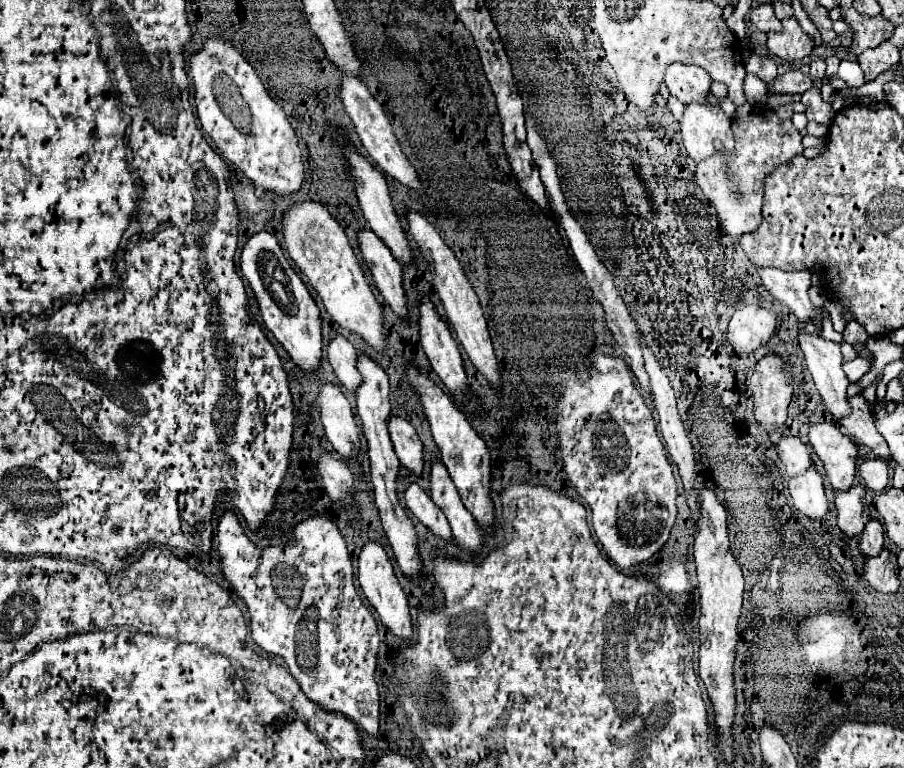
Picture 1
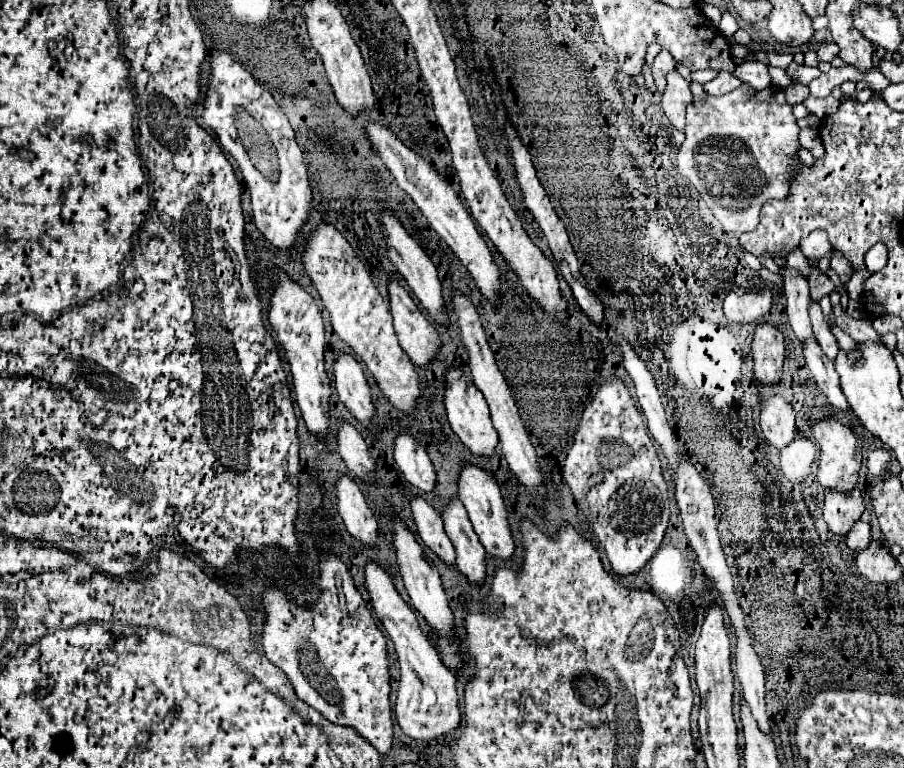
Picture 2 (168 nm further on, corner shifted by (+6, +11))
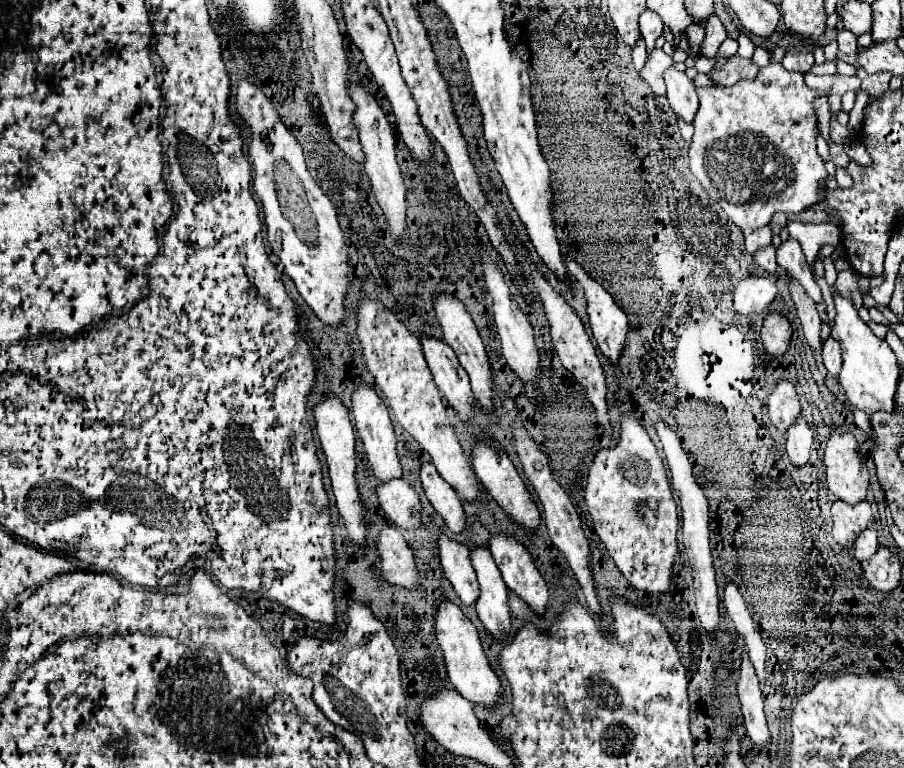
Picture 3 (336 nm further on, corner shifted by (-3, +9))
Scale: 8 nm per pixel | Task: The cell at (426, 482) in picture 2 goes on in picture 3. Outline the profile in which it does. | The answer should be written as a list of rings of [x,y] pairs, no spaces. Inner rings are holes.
[[[425,462],[421,466],[421,482],[435,512],[445,520],[451,532],[459,534],[467,524],[467,516],[463,512],[463,504],[457,498],[455,490],[439,476],[439,472],[431,462]]]

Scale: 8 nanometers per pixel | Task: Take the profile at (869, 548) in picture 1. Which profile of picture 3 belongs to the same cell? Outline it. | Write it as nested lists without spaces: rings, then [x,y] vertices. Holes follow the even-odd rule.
[[[867,528],[867,530],[863,530],[859,534],[859,538],[855,542],[855,548],[853,548],[855,550],[855,558],[859,562],[865,562],[865,560],[869,560],[877,552],[877,548],[879,548],[877,530],[875,528]]]

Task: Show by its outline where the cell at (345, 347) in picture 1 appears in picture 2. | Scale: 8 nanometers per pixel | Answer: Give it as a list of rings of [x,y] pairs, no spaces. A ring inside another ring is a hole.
[[[342,352],[336,356],[332,368],[340,400],[350,410],[350,414],[366,426],[374,416],[374,404],[360,362],[354,356]]]

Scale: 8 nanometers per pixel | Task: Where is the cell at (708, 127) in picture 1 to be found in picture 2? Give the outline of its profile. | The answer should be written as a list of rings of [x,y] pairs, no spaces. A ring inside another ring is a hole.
[[[674,70],[666,76],[668,84],[666,90],[662,94],[662,108],[666,118],[670,120],[670,124],[684,132],[686,126],[686,110],[692,104],[692,92],[690,92],[690,84]]]

